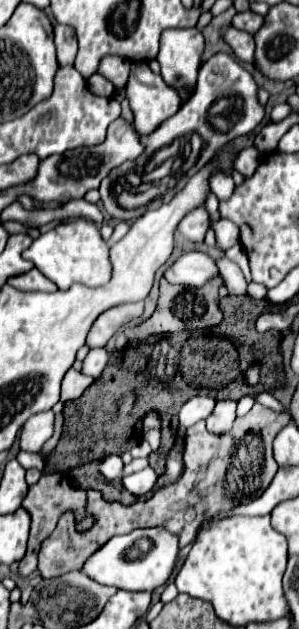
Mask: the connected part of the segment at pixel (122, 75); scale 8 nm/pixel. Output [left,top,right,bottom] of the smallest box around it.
[96,57,130,89]

